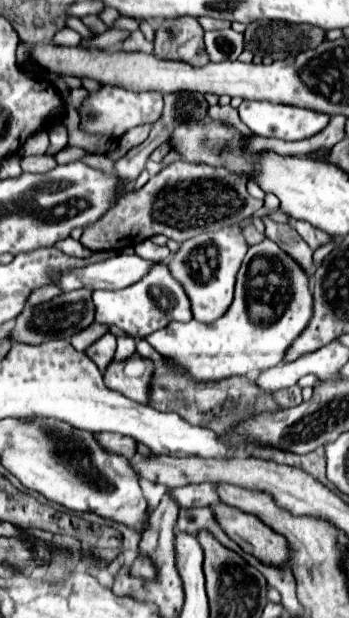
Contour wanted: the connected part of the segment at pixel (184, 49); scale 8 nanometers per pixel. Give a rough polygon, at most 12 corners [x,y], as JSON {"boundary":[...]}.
{"boundary":[[194,17],[162,19],[154,53],[204,67],[204,29]]}

